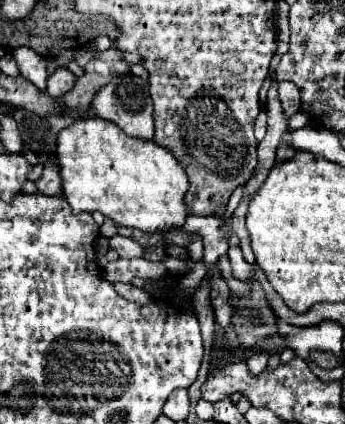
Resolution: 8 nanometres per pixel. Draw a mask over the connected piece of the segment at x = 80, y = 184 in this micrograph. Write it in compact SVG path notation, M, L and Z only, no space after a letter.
M100 117L78 119L58 135L56 157L60 165L62 191L72 213L100 211L118 225L136 227L146 233L180 227L188 215L184 201L188 177L174 155L156 145L128 137L118 125Z

